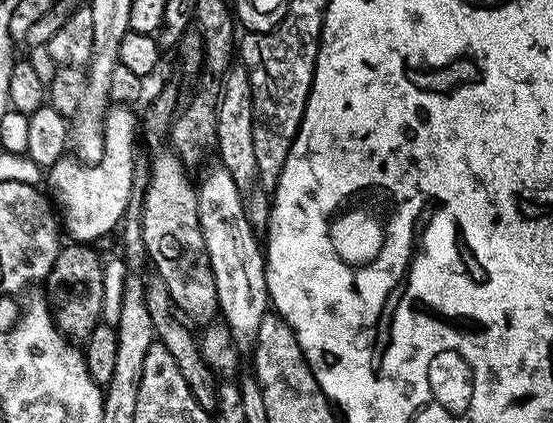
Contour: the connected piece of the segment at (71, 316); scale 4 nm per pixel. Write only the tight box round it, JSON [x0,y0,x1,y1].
[46,241,106,341]

